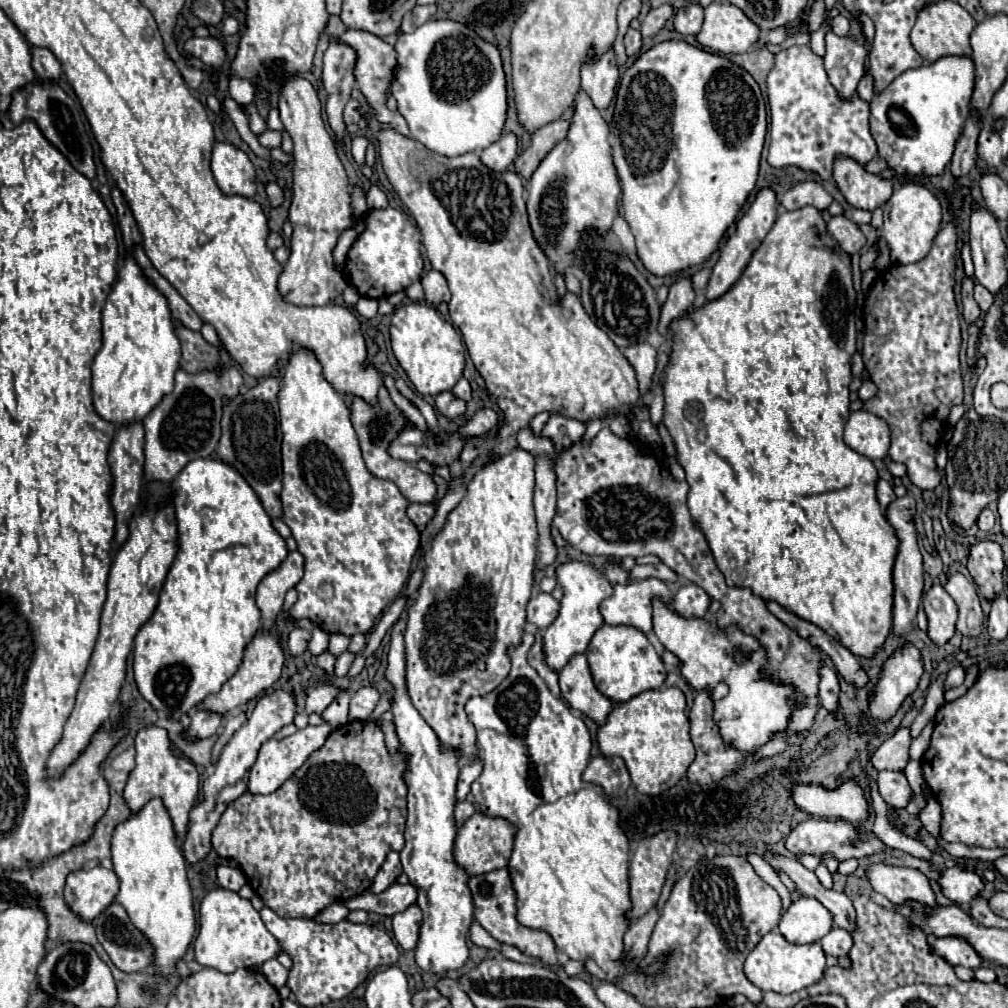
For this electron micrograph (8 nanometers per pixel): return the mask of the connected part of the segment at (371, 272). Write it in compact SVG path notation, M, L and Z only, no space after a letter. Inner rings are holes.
M373 210L367 214L367 230L355 240L347 254L345 276L367 298L387 298L393 292L407 290L419 280L423 270L423 258L419 252L419 230L399 210Z

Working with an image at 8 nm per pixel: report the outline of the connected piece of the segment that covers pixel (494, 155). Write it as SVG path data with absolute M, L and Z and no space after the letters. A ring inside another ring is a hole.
M505 134L503 138L499 138L499 142L491 144L487 150L481 152L481 162L495 172L505 172L511 166L511 162L515 160L517 148L519 148L517 136Z

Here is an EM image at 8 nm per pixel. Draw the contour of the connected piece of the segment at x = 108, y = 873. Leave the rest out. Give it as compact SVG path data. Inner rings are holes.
M101 864L93 868L81 868L67 876L65 898L71 910L75 910L83 920L97 918L119 892L119 880L113 870Z

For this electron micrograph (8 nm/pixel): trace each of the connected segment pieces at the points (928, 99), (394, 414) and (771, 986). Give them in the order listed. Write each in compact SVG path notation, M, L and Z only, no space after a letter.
M947 56L947 58L939 58L933 64L925 64L921 68L903 72L881 94L873 96L871 118L869 118L871 136L875 138L879 156L887 162L887 166L899 174L923 174L923 176L943 174L947 164L951 162L963 124L969 118L973 88L975 88L975 68L971 58Z
M383 388L379 390L379 404L369 406L367 402L363 402L361 398L353 398L351 404L351 422L353 428L359 436L359 444L361 444L361 452L367 464L367 470L383 480L391 480L399 486L401 494L409 500L409 502L419 502L419 504L433 504L435 502L435 494L437 494L437 486L431 480L429 474L423 474L417 466L405 462L405 460L395 460L387 454L387 446L389 442L399 434L399 430L405 426L405 416L401 414L401 410L391 402L389 392Z
M779 930L765 934L761 942L745 958L747 978L763 992L773 990L779 994L791 994L795 990L815 984L823 976L823 970L825 970L825 952L819 944L789 944L779 934Z

